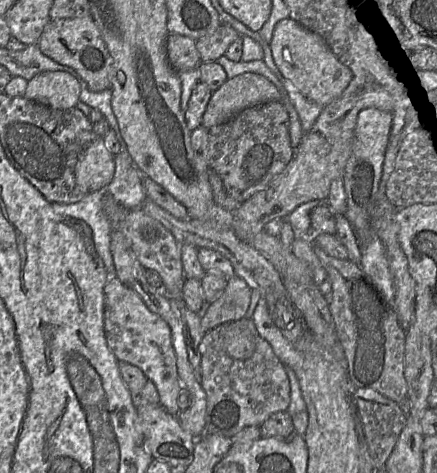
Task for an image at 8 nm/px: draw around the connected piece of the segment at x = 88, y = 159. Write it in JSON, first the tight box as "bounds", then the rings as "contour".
{"bounds":[75,137,115,193],"contour":[[[97,137],[83,152],[75,167],[77,184],[87,193],[105,190],[115,171],[114,155],[107,149],[103,137]]]}

